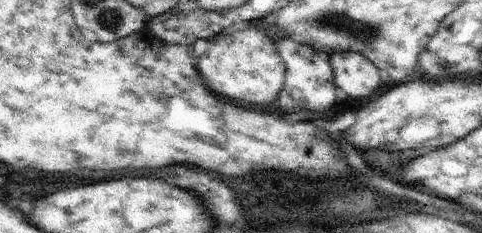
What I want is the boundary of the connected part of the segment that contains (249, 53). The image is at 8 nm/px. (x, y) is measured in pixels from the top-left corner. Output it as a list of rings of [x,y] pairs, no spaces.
[[[250,25],[244,30],[235,30],[232,34],[213,35],[208,40],[208,48],[199,57],[196,67],[207,88],[215,94],[235,100],[237,104],[251,106],[267,106],[283,88],[286,79],[285,61],[276,49],[275,41],[269,36]]]

